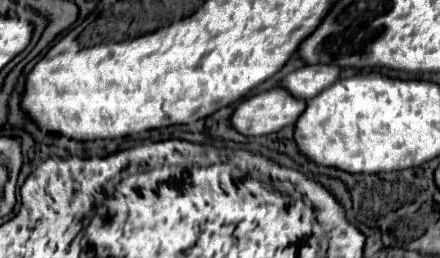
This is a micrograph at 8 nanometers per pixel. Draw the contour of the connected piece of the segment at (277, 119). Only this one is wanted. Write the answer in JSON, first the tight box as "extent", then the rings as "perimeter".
{"extent":[230,89,304,137],"perimeter":[[[270,89],[244,99],[230,115],[230,127],[246,137],[270,135],[286,125],[294,125],[300,111],[304,111],[304,105],[304,101],[298,101],[280,89]]]}

